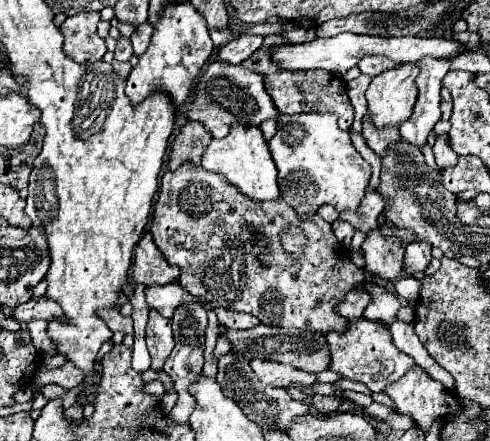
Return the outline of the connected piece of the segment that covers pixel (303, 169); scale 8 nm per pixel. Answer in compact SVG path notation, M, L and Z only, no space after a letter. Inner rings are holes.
M297 114L297 116L281 116L277 124L277 132L269 142L269 150L273 154L273 160L279 170L279 188L281 198L295 208L299 218L309 220L323 204L335 206L337 212L357 212L361 206L361 200L367 194L369 178L371 178L371 166L363 160L363 156L355 150L351 142L351 134L341 130L337 124L335 114Z

